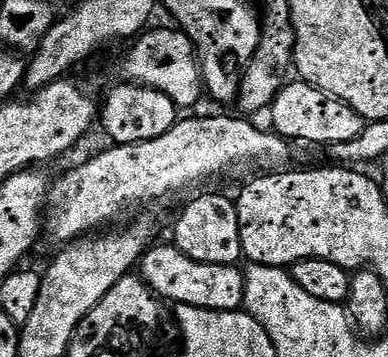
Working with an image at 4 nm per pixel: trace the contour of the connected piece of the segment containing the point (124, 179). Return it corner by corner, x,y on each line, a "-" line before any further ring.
244,116
237,117
189,117
178,119
167,131
167,135
159,135
159,139
151,139
134,145
114,144
113,149
93,157
73,169
61,182
54,184
51,196
47,201
47,233
58,237
61,243
76,241
94,231
106,228
108,221
113,221
124,209
132,205
145,205
148,201
161,201
172,193
181,193
208,177
217,177
228,169
237,169
240,165
273,165
269,167
285,167
289,161
290,142
277,136
268,128
260,129
252,125
252,120

